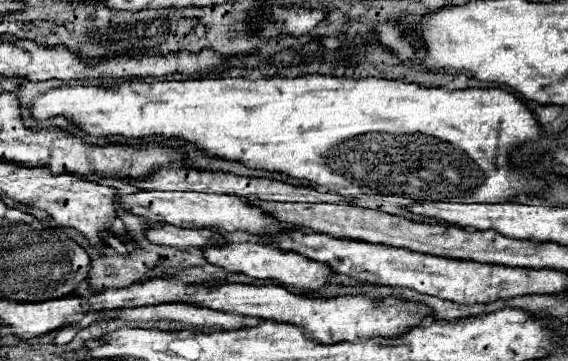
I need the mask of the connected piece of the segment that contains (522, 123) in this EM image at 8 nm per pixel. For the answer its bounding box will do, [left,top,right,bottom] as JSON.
[31,75,545,201]

